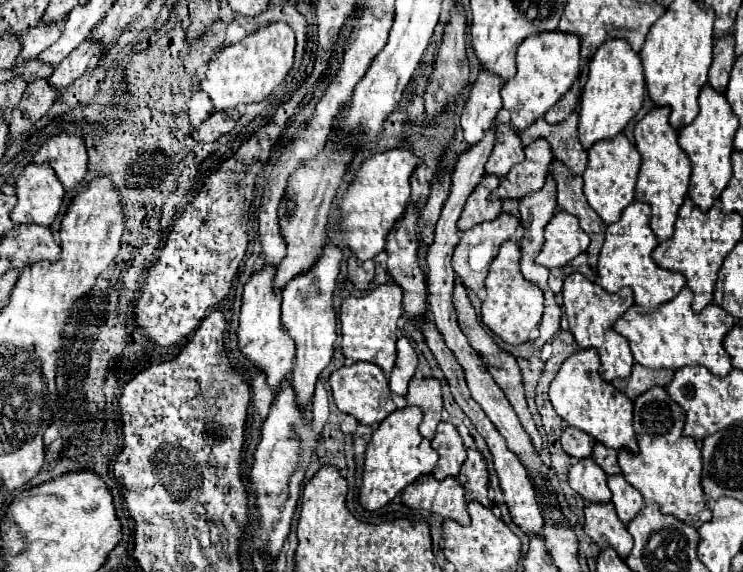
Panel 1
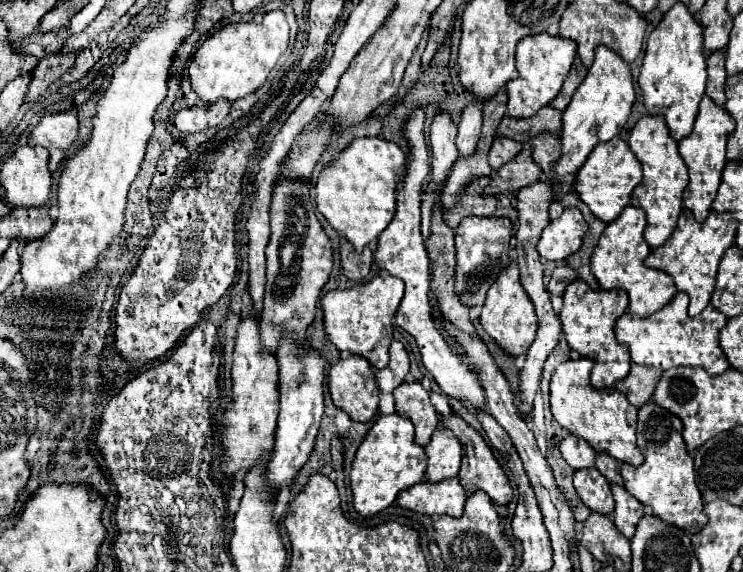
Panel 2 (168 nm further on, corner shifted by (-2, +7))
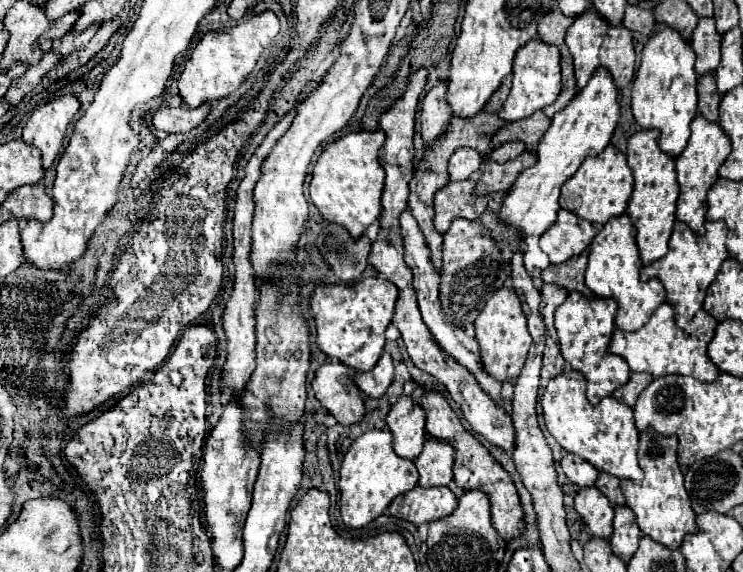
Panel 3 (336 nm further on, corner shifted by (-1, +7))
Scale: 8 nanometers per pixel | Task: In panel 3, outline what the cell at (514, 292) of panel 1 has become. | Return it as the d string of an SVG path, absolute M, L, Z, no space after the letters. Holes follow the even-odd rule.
M502 287L500 291L496 291L494 297L486 303L480 317L476 319L474 327L476 327L476 341L480 345L480 363L484 371L490 377L498 379L500 383L516 379L524 367L528 349L532 345L532 337L526 329L526 317L514 289Z

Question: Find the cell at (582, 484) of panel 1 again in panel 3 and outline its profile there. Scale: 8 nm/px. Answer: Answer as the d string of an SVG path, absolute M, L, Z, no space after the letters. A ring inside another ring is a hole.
M596 487L580 489L576 495L576 501L574 501L574 509L578 511L580 519L590 529L592 537L606 539L606 541L610 539L612 507L610 507L608 499Z

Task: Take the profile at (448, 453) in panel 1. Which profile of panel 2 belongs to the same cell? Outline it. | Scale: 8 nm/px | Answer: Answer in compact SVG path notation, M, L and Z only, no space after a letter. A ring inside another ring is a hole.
M447 427L435 429L429 445L425 447L425 453L429 457L429 465L425 471L427 481L435 483L449 477L457 477L461 457L463 457L463 447Z

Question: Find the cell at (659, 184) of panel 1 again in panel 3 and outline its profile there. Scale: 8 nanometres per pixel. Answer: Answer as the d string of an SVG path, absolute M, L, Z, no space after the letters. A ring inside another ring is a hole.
M638 131L628 139L626 151L628 167L634 175L634 191L626 209L626 215L636 227L636 245L640 251L642 265L652 265L668 253L668 239L676 221L676 199L678 199L678 183L674 159L660 151L658 147L658 131Z

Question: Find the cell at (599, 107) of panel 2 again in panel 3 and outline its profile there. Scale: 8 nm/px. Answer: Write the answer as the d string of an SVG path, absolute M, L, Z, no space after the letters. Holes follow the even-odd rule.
M598 69L588 81L588 85L582 89L582 93L578 93L568 103L568 107L564 107L560 113L552 117L552 125L548 127L548 131L536 147L536 165L524 169L524 173L518 175L518 181L514 181L514 185L502 201L498 219L518 229L522 239L530 235L540 237L550 225L554 225L558 217L560 187L576 173L576 169L586 157L598 155L610 143L618 117L620 105L616 85L606 69Z

